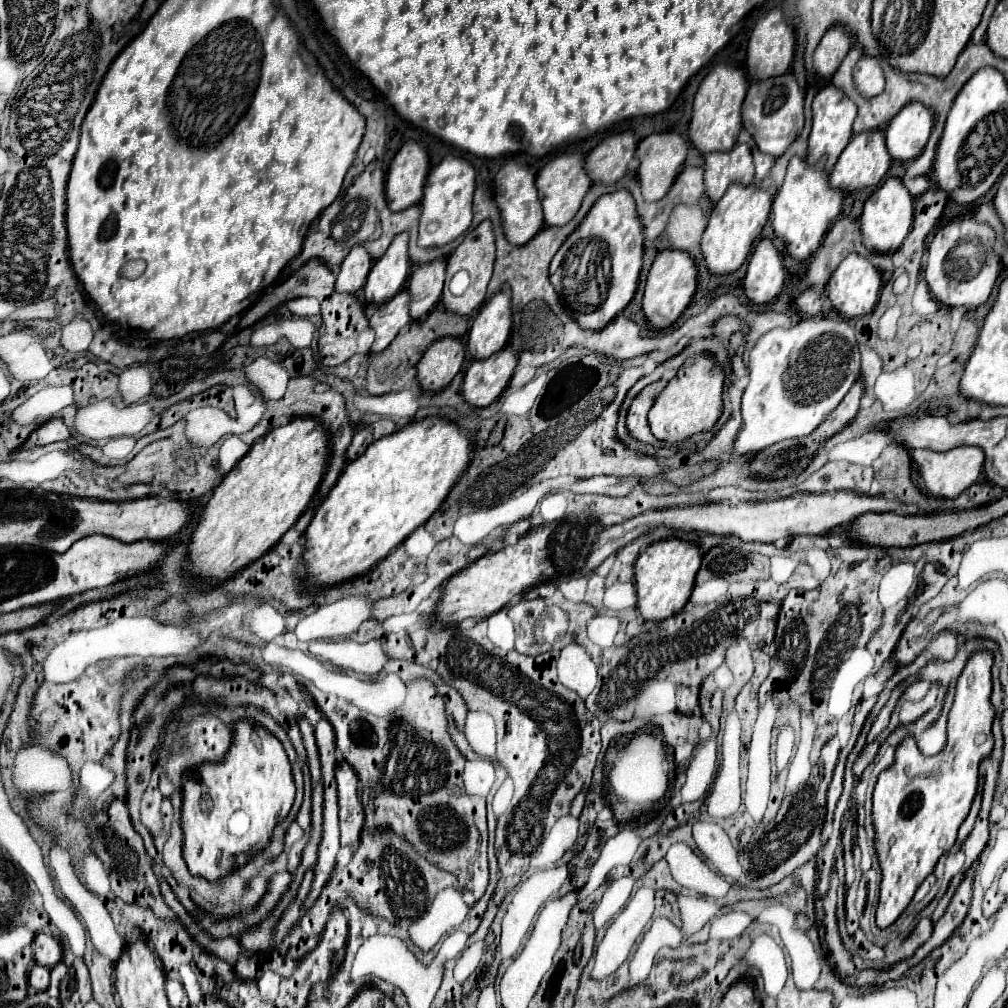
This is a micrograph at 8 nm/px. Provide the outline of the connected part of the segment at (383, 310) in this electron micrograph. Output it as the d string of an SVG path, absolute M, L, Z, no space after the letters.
M408 291L398 293L392 301L378 307L378 311L370 317L370 327L374 331L374 343L370 345L370 353L382 353L398 331L410 323L410 295Z

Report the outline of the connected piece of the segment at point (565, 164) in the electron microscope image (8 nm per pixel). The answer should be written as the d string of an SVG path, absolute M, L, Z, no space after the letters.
M560 153L556 155L550 163L544 165L544 169L536 177L536 187L538 187L538 197L544 209L544 223L548 227L564 227L574 213L578 213L580 203L590 189L592 181L584 171L584 157L578 153Z

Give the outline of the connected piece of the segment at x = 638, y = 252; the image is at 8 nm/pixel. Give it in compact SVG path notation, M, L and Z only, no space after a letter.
M620 189L616 193L602 195L590 209L588 217L580 223L580 227L558 249L550 265L550 281L558 291L564 311L580 327L588 331L600 331L610 323L610 319L616 319L624 311L624 307L632 301L642 271L642 253L644 253L642 241L644 241L644 233L642 233L640 217L636 213L636 203L628 191Z

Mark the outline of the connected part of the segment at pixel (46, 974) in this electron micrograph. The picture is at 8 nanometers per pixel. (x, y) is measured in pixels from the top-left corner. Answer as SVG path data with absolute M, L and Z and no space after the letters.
M34 965L28 981L36 991L46 991L48 983L50 983L50 969L46 969L44 965Z

